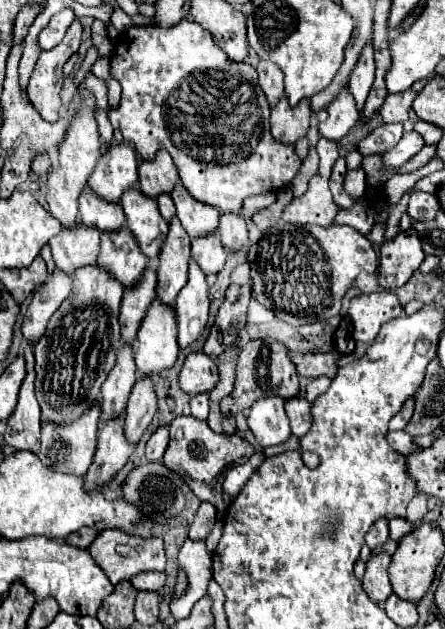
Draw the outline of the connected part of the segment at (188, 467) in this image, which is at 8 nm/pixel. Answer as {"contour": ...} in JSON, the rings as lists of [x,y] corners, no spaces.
{"contour":[[[180,416],[180,418],[174,418],[170,424],[170,444],[162,462],[168,470],[176,472],[200,500],[212,500],[212,504],[216,504],[218,512],[222,514],[226,506],[220,496],[222,492],[220,486],[224,482],[226,470],[232,464],[246,462],[254,452],[256,452],[254,446],[242,440],[238,434],[220,436],[212,432],[204,420],[196,420],[194,416]]]}

